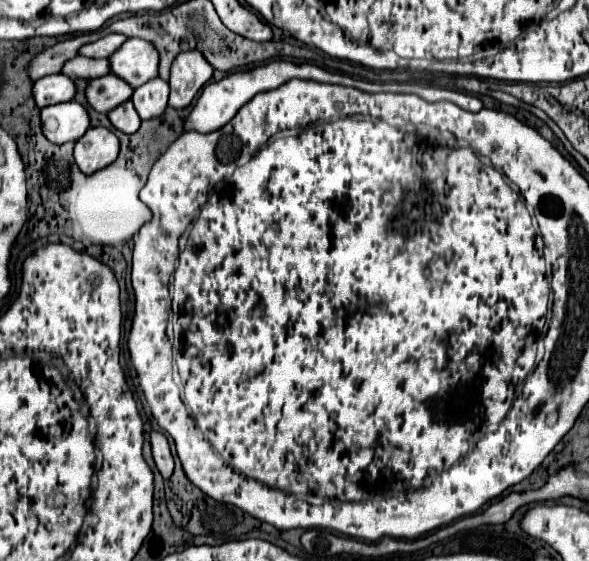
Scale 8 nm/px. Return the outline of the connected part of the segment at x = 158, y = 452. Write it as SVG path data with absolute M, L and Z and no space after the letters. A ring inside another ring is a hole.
M152 432L150 442L152 442L152 454L156 460L156 466L164 476L164 480L168 480L174 472L174 458L170 452L170 444L166 444L166 436L162 432Z

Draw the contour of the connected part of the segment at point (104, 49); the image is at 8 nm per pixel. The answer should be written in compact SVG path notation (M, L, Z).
M108 34L106 38L100 38L92 44L86 44L80 48L80 56L88 56L88 58L110 58L124 42L128 40L128 36L124 34Z

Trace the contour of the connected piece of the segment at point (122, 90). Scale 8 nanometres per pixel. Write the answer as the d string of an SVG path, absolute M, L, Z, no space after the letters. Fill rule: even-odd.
M114 74L90 80L90 84L86 88L86 98L88 98L90 106L96 112L104 112L104 114L108 114L116 106L130 100L132 94L134 94L134 88Z

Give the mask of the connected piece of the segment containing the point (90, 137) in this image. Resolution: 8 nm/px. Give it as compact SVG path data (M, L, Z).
M90 128L74 148L74 158L84 174L94 174L110 166L120 152L120 142L108 128Z

